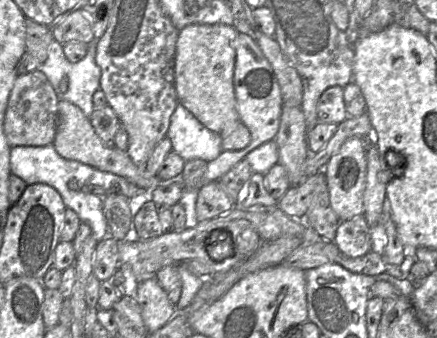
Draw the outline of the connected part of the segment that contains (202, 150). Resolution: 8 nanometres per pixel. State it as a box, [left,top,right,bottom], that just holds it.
[167,103,222,162]

